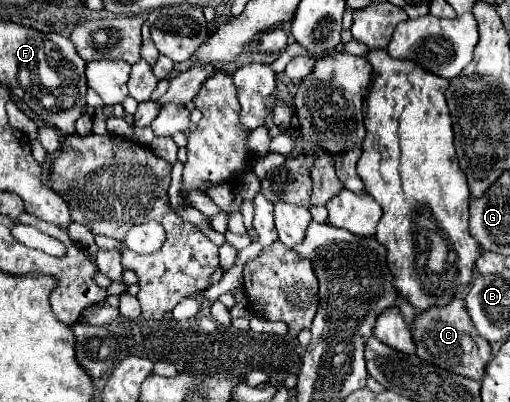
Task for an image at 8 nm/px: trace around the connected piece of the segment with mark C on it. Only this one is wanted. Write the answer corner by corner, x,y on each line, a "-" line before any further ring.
454,299
454,303
442,309
432,309
416,315
414,325
410,329
416,343
416,355
420,359
426,359
428,363
434,363
442,369
454,371
474,381
482,379
484,367
492,357
492,347
486,339
478,335
478,331
474,331
474,323
466,311
464,299

